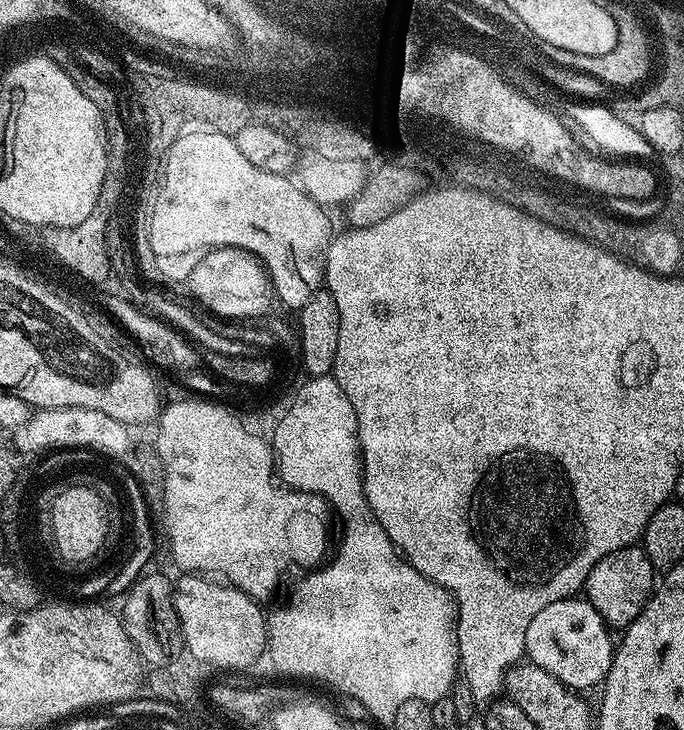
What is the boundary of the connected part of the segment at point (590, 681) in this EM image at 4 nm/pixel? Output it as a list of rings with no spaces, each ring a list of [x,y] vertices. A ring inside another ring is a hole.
[[[587,598],[559,600],[558,602],[550,602],[550,606],[546,606],[546,610],[538,610],[538,614],[534,614],[534,619],[530,621],[530,626],[526,630],[524,652],[531,663],[542,667],[547,674],[552,674],[568,689],[592,688],[595,684],[597,687],[603,685],[612,665],[614,640],[611,640],[608,635],[610,635],[608,625],[598,614],[598,610],[594,610],[594,606]]]

